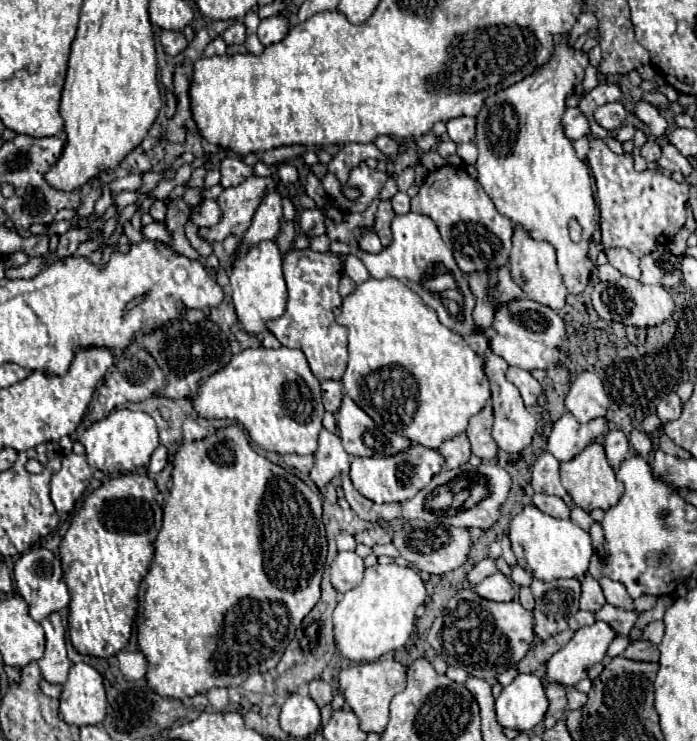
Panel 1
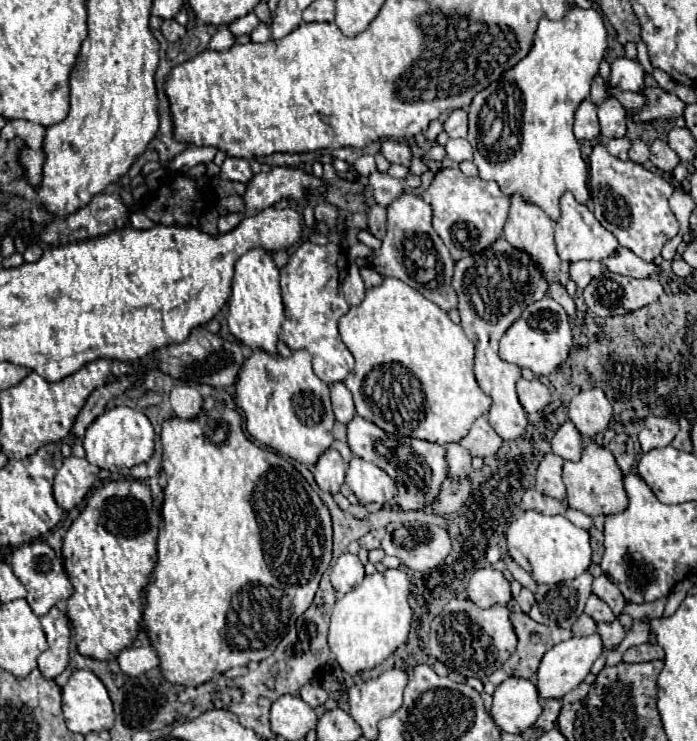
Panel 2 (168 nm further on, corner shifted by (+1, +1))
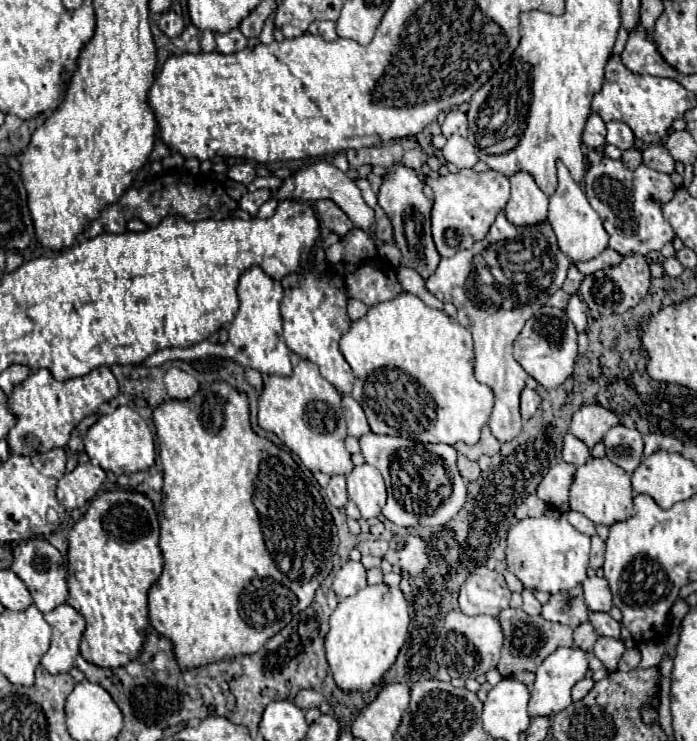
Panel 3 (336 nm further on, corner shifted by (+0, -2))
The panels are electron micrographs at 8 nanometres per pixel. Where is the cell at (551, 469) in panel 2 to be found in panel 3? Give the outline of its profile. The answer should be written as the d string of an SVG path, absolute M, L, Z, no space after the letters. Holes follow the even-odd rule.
M558 462L548 470L544 480L538 486L538 498L542 498L550 508L560 512L568 510L568 490L572 486L572 478L576 474L576 466Z

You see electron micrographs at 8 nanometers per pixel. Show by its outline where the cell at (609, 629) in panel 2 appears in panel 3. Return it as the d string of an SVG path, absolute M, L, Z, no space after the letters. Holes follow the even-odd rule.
M598 638L596 646L594 646L594 656L602 662L602 666L608 672L616 670L622 654L624 654L624 644L620 640L614 640L614 638Z

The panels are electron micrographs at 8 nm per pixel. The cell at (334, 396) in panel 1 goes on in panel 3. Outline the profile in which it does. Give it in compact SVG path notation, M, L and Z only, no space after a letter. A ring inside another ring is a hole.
M346 394L342 398L342 410L344 410L346 424L348 424L348 436L360 438L360 436L370 432L370 426L366 422L366 414L364 414L362 406L350 394Z

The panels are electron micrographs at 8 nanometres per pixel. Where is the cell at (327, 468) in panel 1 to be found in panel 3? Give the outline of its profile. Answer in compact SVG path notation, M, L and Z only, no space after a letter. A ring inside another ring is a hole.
M332 476L330 484L326 486L326 496L331 505L336 508L344 508L348 502L346 478L344 476Z

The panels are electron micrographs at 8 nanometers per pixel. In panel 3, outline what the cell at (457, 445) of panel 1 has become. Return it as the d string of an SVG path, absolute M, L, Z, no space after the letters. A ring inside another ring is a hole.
M458 456L458 470L460 470L460 474L462 474L462 478L466 482L474 482L480 476L478 464L472 462L472 460L468 460L468 458L464 458L464 456Z

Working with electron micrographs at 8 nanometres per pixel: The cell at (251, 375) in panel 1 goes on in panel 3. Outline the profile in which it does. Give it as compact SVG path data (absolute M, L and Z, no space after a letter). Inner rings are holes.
M302 360L290 378L268 376L260 394L258 424L260 428L274 432L312 472L348 476L354 468L352 456L344 446L346 422L342 414L342 394L338 394L330 382L322 380L318 366L308 360Z

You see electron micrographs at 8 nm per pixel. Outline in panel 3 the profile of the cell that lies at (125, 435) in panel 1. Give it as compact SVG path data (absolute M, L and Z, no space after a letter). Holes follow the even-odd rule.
M118 406L112 414L102 414L90 426L84 438L84 448L92 464L104 470L112 470L116 476L118 472L132 474L132 472L148 470L156 462L156 448L154 448L152 432L148 424L142 420L142 416L134 408L128 408L128 406Z

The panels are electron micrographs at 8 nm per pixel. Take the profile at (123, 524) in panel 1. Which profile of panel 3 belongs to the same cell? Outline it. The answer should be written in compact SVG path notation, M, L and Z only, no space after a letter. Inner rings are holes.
M108 490L96 496L88 512L74 524L68 538L68 604L86 618L80 654L102 668L120 668L142 652L148 630L148 590L162 574L158 518L148 496L134 490Z

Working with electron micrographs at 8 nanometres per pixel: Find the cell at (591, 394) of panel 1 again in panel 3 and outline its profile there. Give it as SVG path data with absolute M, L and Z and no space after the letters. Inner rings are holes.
M582 406L572 418L570 432L576 438L580 438L588 448L592 448L616 424L618 424L618 418L614 412L602 406Z

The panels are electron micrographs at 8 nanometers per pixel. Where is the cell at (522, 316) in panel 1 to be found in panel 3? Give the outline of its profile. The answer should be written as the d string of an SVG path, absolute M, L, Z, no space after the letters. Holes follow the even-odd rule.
M544 306L524 324L522 332L518 334L514 342L514 358L526 370L526 374L530 374L538 384L542 384L544 388L556 388L572 374L578 356L576 348L576 328L568 320L566 312Z

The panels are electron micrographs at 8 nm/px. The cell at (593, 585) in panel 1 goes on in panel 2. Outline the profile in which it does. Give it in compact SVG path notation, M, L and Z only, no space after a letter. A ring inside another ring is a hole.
M591 595L591 597L587 599L585 613L587 613L589 617L593 617L595 621L613 621L613 619L615 619L613 611L611 611L611 609L607 607L607 603L603 603L597 595Z

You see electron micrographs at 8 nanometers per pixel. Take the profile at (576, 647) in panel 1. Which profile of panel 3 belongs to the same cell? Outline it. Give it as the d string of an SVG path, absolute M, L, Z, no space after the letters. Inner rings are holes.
M558 648L554 654L550 654L536 670L536 680L532 686L532 696L528 702L528 714L530 718L538 716L554 716L560 710L568 708L572 704L570 690L572 686L584 678L588 672L588 654L580 648Z

